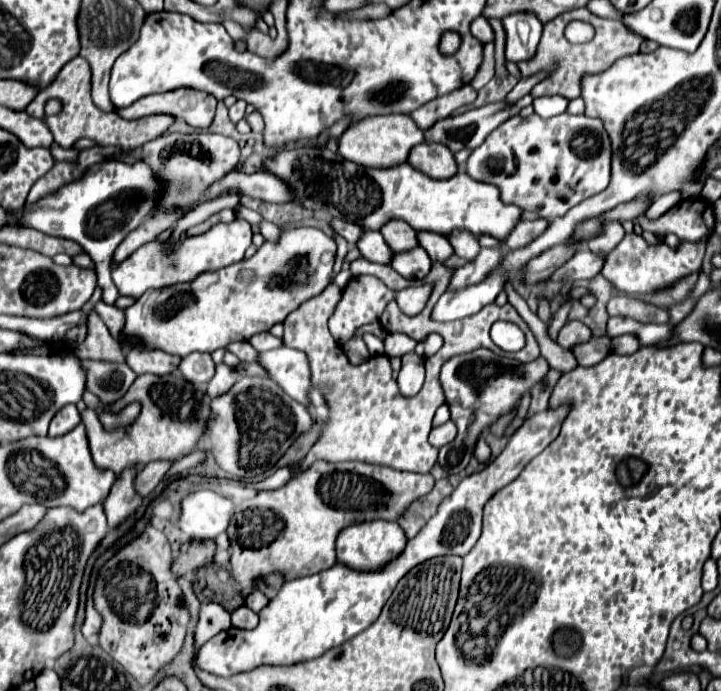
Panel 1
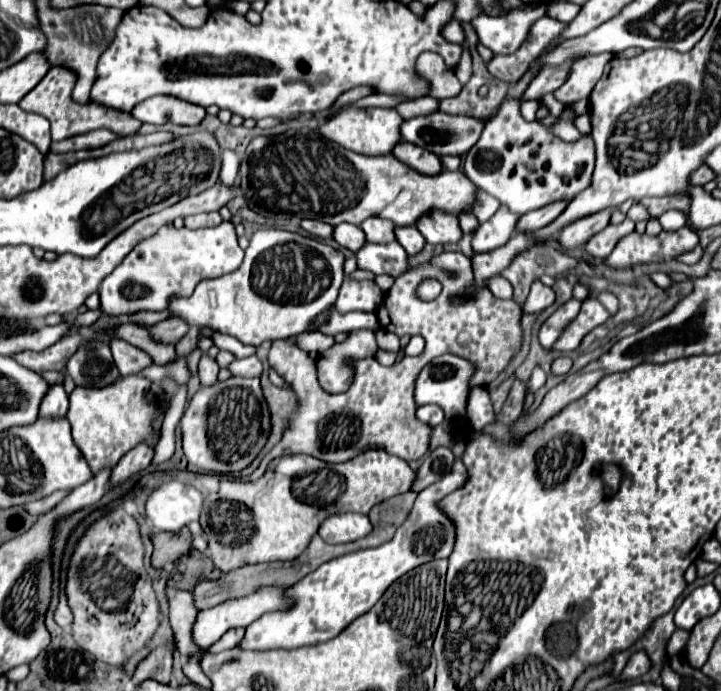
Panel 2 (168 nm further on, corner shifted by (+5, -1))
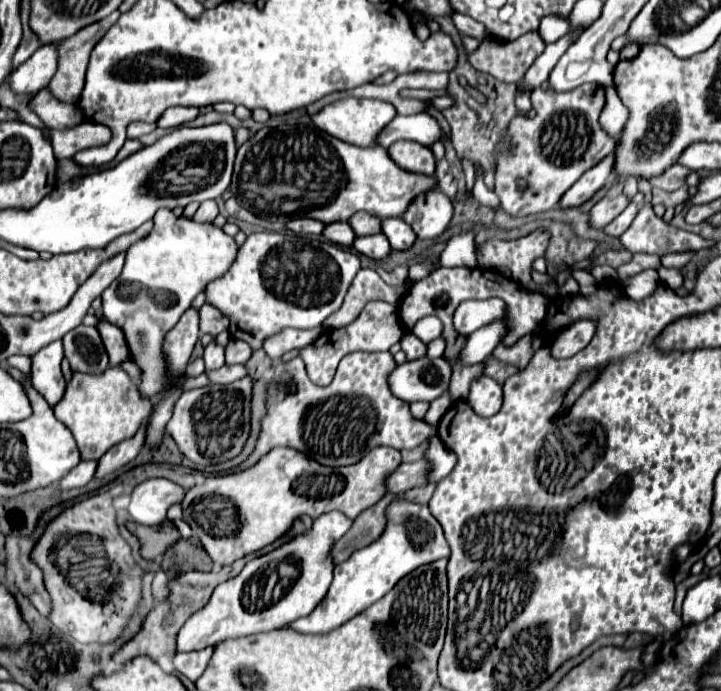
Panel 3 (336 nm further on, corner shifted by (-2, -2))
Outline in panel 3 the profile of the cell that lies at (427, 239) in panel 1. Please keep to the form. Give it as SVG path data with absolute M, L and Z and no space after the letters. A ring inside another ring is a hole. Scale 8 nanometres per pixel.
M398 217L384 219L382 221L382 233L388 237L394 251L406 251L416 241L416 237L414 237L412 229L406 225L406 221L398 219Z

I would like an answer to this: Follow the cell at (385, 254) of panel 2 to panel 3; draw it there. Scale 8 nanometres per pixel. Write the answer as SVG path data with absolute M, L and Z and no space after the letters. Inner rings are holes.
M368 235L368 237L356 237L354 241L354 249L370 259L376 259L376 261L382 261L390 255L390 243L386 241L386 237L380 235Z

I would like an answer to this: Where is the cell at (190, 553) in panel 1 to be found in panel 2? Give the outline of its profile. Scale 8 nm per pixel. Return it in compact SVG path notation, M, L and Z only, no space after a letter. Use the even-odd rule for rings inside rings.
M181 528L179 532L157 532L151 534L151 542L155 546L151 564L153 568L163 568L165 564L175 562L179 556L189 552L191 532L187 528Z

